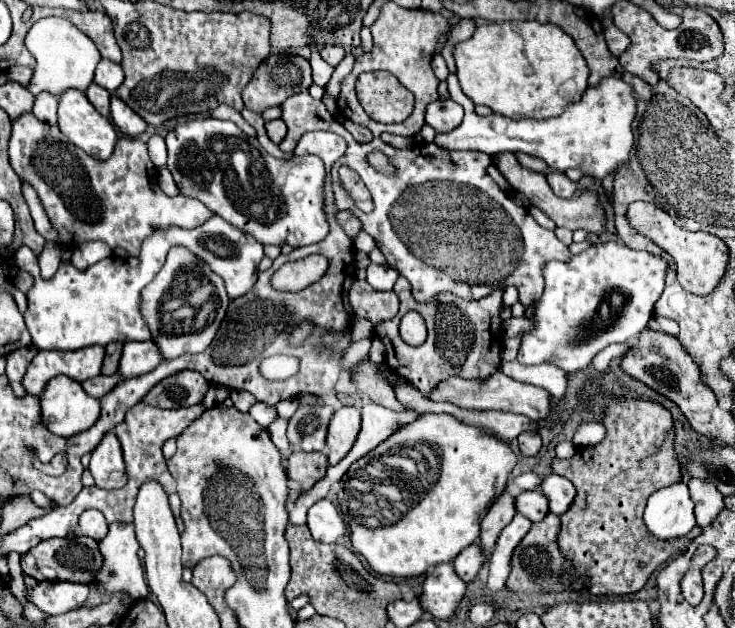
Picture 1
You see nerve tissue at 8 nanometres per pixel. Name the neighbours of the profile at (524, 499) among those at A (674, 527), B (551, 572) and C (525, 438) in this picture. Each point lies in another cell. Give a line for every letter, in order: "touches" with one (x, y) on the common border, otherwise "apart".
A: apart
B: touches (542, 519)
C: apart

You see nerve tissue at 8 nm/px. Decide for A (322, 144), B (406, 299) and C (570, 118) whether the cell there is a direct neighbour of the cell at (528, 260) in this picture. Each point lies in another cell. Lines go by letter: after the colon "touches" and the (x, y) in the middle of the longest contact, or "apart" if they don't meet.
A: touches (325, 131)
B: touches (413, 294)
C: touches (462, 149)

